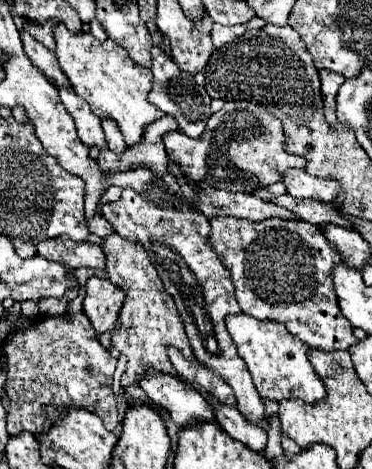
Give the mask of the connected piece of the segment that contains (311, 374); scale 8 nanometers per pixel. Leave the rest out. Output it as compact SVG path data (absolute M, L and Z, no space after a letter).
M238 314L226 318L226 328L238 344L240 358L248 364L256 390L262 398L274 402L300 398L308 404L316 404L326 398L326 388L308 358L312 348L308 348L306 342L294 338L282 324L270 320L256 320L248 314Z

